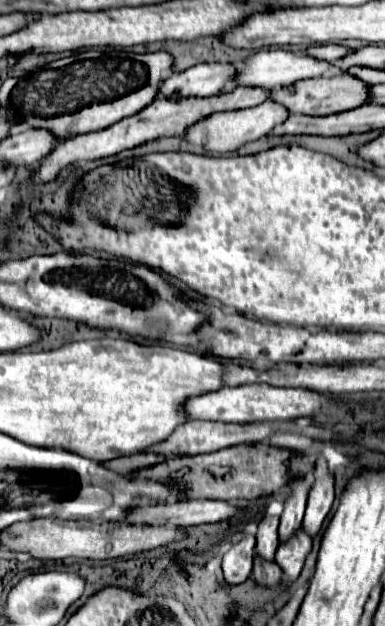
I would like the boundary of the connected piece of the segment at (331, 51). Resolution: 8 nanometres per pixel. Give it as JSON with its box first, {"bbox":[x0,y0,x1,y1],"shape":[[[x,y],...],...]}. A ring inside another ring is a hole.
{"bbox":[305,44,353,62],"shape":[[[319,44],[319,46],[311,46],[305,50],[305,54],[319,58],[319,60],[327,60],[327,62],[337,62],[339,58],[343,58],[345,54],[351,54],[353,50],[347,46],[339,46],[339,44]]]}

